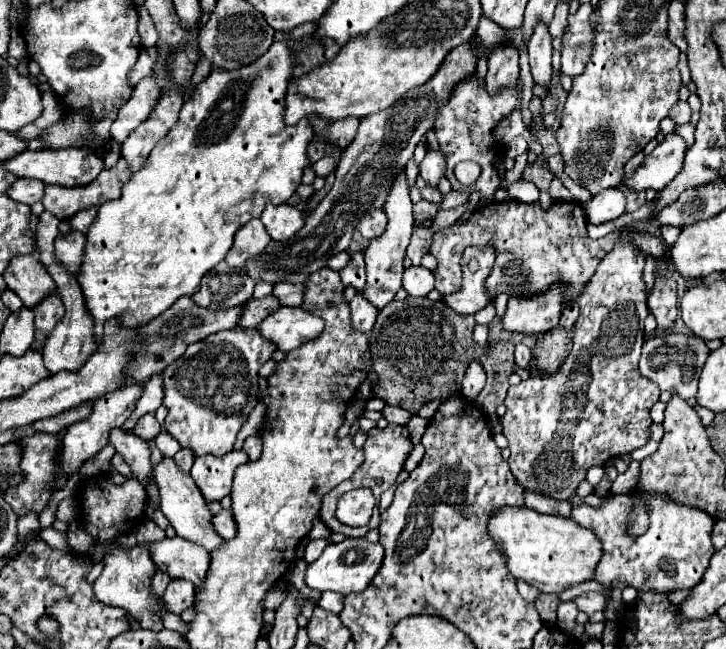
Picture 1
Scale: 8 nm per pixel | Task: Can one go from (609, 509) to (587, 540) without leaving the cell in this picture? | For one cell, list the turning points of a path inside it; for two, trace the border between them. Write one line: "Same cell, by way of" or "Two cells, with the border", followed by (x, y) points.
Two cells, with the border (571, 517), (580, 526), (592, 529), (594, 534), (597, 534), (598, 538), (602, 541), (604, 553), (595, 571), (595, 580)

